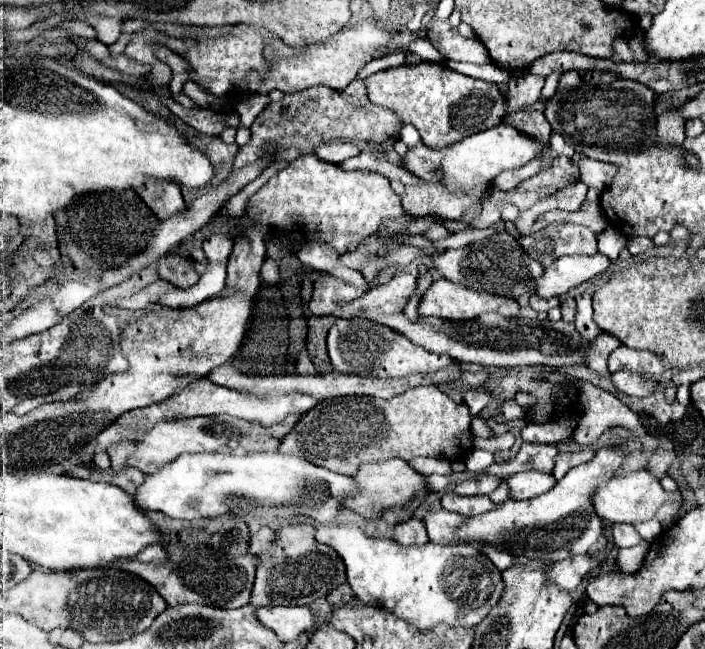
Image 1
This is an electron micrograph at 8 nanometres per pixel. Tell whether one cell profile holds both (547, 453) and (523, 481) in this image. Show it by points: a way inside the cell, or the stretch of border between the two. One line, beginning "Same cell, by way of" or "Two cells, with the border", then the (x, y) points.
Two cells, with the border (503, 479), (506, 479), (508, 476), (511, 476), (512, 474), (517, 474), (518, 472), (530, 470), (543, 472), (544, 474), (553, 474)

